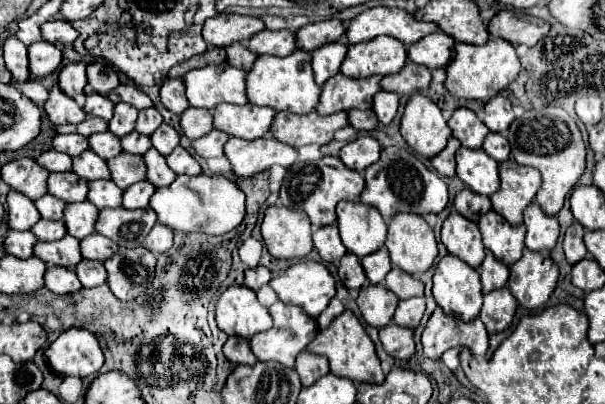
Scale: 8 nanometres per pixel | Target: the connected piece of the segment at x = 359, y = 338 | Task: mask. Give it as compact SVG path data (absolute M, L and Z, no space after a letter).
M345 309L337 319L333 319L333 323L327 329L321 329L317 333L317 337L307 345L307 351L325 355L329 359L331 373L335 373L337 377L347 377L351 381L355 381L355 379L385 379L385 375L379 367L379 357L375 353L373 341L365 333L365 329L361 327L361 323L353 315L353 311L349 311L349 309Z

